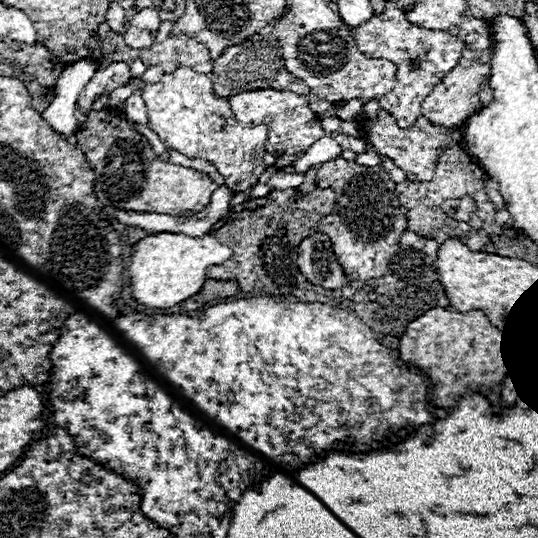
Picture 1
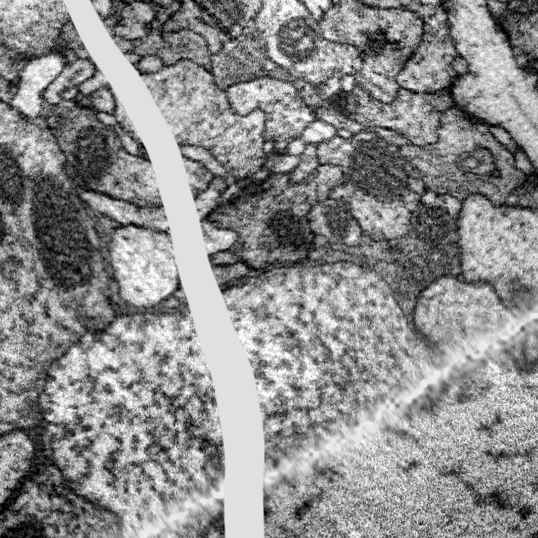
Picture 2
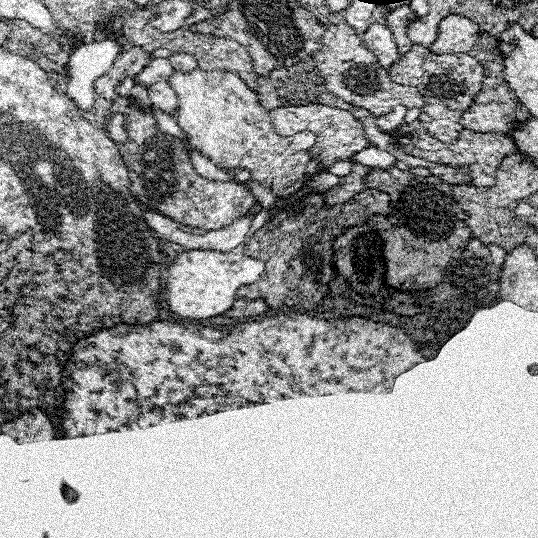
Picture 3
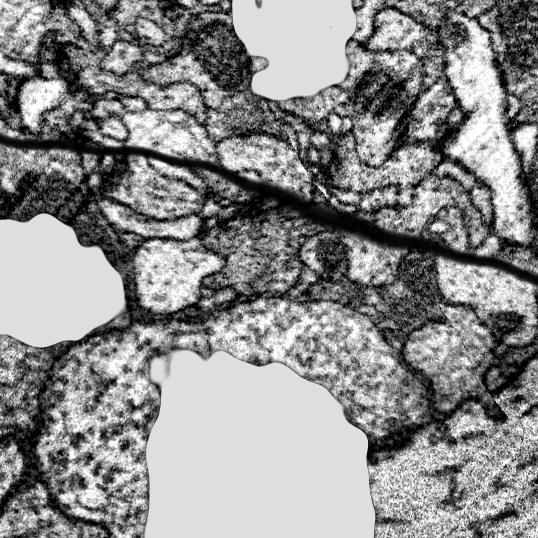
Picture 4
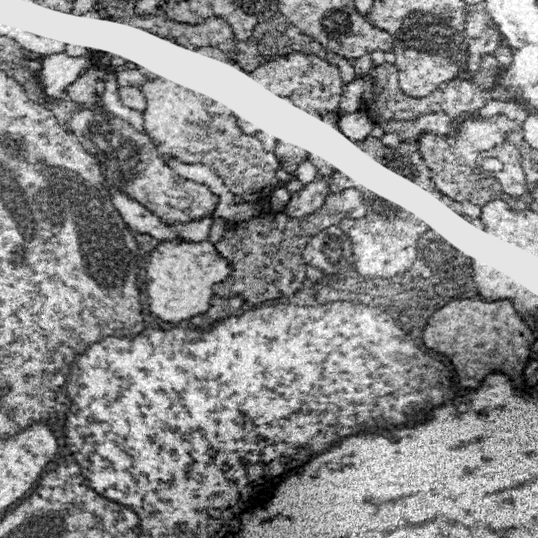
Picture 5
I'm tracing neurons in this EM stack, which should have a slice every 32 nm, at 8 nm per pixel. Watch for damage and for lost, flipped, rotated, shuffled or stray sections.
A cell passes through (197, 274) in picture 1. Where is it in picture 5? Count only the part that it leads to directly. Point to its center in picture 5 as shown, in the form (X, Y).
(180, 276)

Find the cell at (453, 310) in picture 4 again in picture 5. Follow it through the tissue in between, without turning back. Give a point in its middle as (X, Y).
(484, 340)

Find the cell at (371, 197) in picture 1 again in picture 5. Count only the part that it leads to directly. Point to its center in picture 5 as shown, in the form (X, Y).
(387, 240)

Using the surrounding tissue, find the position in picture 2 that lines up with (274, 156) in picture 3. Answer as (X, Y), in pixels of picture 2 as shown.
(232, 138)

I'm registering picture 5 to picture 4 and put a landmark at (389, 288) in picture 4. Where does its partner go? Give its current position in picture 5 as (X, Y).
(406, 272)

